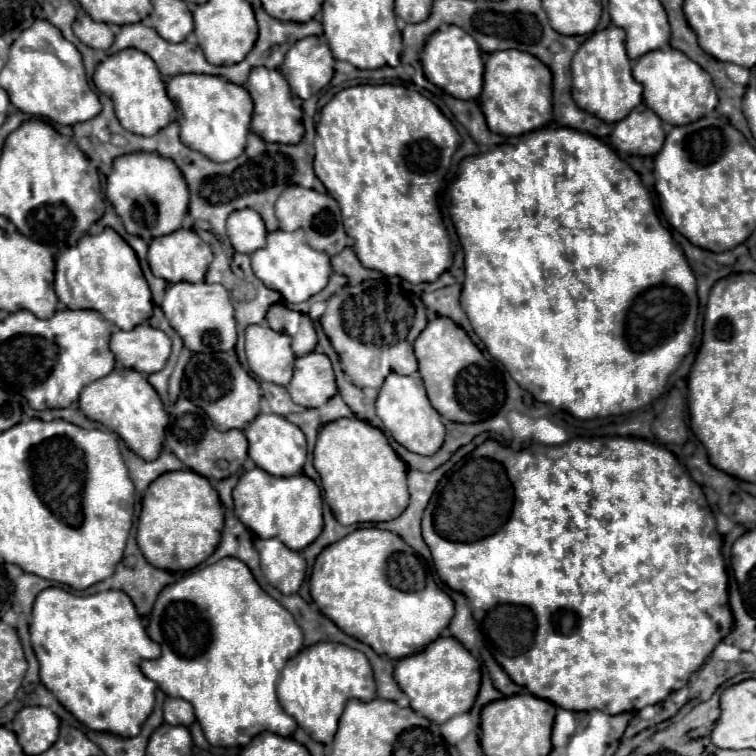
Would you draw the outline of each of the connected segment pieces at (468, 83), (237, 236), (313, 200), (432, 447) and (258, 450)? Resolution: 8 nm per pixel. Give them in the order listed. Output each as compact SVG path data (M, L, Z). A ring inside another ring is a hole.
M442 26L436 30L424 50L422 50L422 68L426 78L448 92L454 98L460 100L474 100L482 92L482 74L484 74L484 62L478 50L478 44L458 26Z
M250 208L232 212L232 216L228 216L228 222L226 222L226 232L232 248L242 254L252 254L254 250L266 244L264 222L260 214Z
M292 184L292 186L286 186L286 190L276 200L274 208L276 208L276 218L280 222L280 230L294 232L296 228L302 228L306 232L306 242L316 250L322 250L334 256L342 248L352 246L352 240L346 236L342 226L338 202L330 194L320 194L316 190L306 190L302 186Z
M392 372L384 386L380 388L380 394L376 398L376 414L384 422L384 428L392 434L392 438L408 448L410 452L430 456L434 454L442 442L444 442L444 424L440 414L430 406L422 378L418 374L412 376L400 376Z
M258 414L256 420L252 420L252 424L244 430L244 434L250 444L250 458L256 462L258 468L264 468L264 472L272 472L272 476L296 476L302 472L308 454L306 436L296 424L276 414Z

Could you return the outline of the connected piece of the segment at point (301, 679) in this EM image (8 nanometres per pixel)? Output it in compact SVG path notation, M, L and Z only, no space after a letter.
M318 642L300 650L294 658L286 662L282 678L278 681L278 700L282 708L290 716L294 716L298 726L304 728L304 732L312 740L326 746L332 744L340 712L350 698L358 698L364 702L374 700L374 674L368 658L362 652L336 642Z

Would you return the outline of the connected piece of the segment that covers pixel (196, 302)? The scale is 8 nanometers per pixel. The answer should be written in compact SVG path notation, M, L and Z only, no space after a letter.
M178 282L166 288L162 310L192 352L228 352L236 344L236 322L230 292L220 284Z

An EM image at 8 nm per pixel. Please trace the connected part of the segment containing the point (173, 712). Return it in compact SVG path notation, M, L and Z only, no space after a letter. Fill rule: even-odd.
M166 698L164 702L164 720L168 724L184 724L190 726L194 718L194 708L186 700L180 698Z

